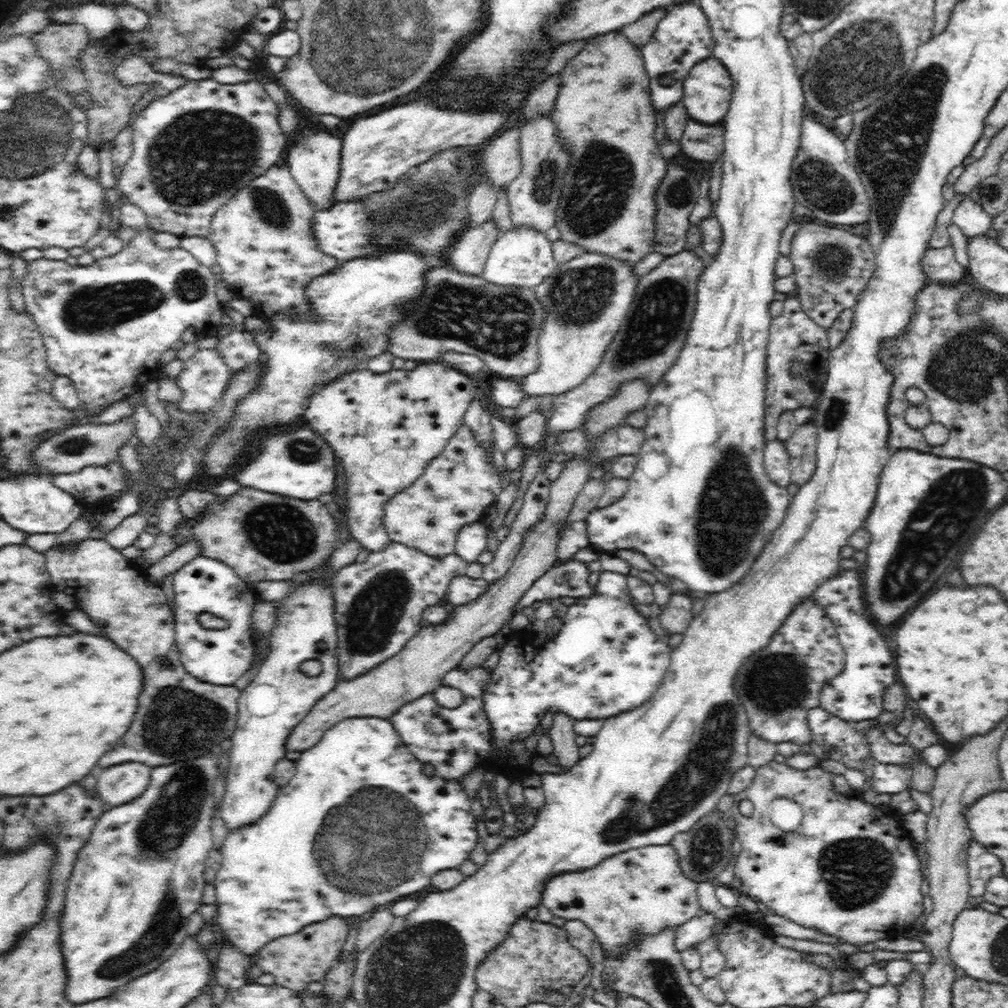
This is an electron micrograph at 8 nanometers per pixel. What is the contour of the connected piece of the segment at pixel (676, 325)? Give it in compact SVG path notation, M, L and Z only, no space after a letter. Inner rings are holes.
M685 250L665 257L656 268L643 276L623 324L602 362L584 382L564 394L554 396L550 412L547 413L545 437L557 437L560 433L582 428L590 410L618 396L620 388L628 382L641 380L647 388L652 388L661 380L686 343L695 313L697 280L706 263L695 253Z

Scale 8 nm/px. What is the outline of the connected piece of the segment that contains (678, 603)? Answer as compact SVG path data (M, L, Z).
M673 593L658 616L660 626L667 635L683 633L693 619L692 601L686 594Z

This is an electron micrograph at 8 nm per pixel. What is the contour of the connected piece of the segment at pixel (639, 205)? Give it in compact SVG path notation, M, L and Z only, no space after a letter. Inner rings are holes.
M612 31L610 34L601 34L593 38L583 46L583 49L569 61L562 70L561 84L557 91L554 106L550 110L551 118L554 119L558 127L560 139L572 149L570 168L563 178L562 194L560 195L559 210L557 212L556 228L560 231L560 239L578 245L585 253L596 253L598 255L614 256L624 261L637 263L644 256L652 253L655 246L655 223L656 223L656 192L660 182L666 176L667 161L660 153L660 147L654 139L656 134L656 122L654 120L653 110L649 106L649 74L646 72L641 49L630 42L630 39L619 31Z

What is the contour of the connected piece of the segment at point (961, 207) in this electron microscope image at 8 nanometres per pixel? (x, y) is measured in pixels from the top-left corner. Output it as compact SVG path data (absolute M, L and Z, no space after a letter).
M965 196L953 212L955 226L968 241L986 237L987 232L992 229L993 218L972 197Z

